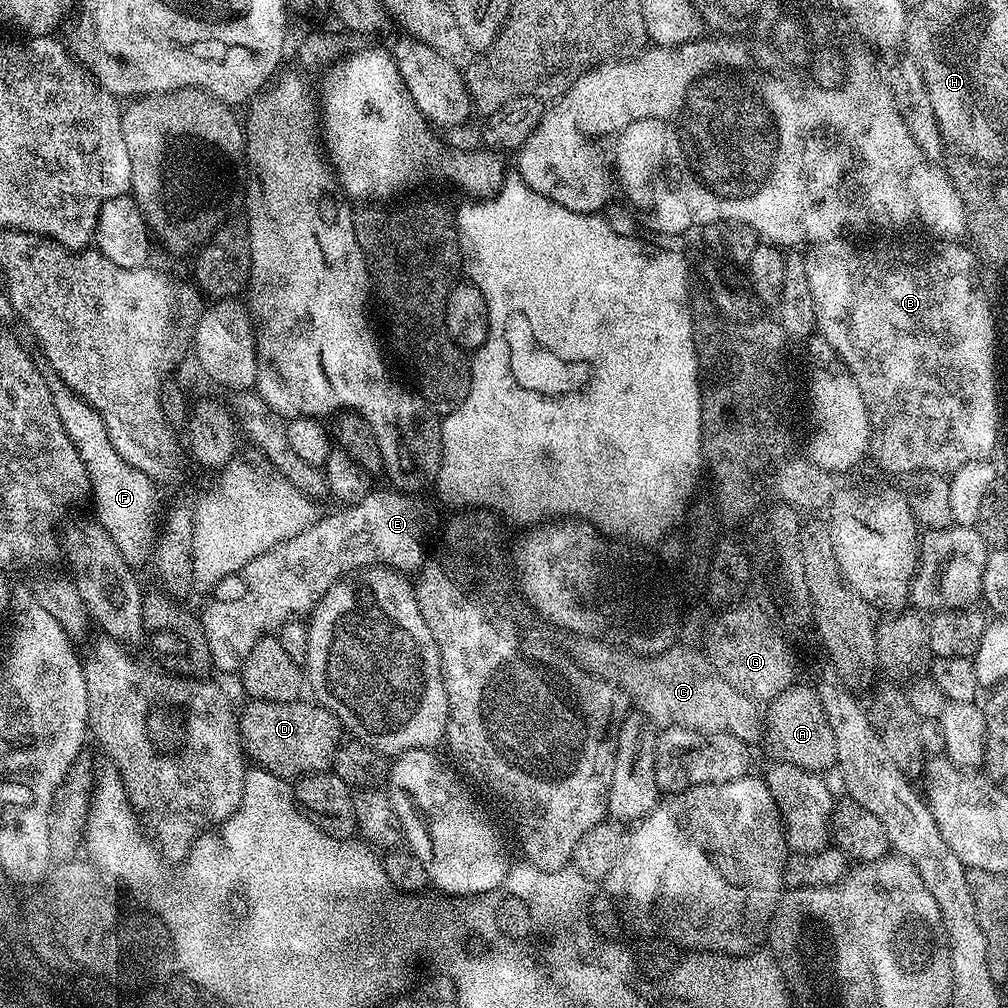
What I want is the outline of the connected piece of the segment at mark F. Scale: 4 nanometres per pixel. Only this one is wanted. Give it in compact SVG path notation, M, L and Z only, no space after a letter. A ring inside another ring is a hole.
M59 378L53 379L51 386L54 406L58 406L58 418L62 418L66 434L70 434L70 440L74 442L91 478L95 519L113 538L128 565L140 568L142 564L148 564L160 530L159 487L148 475L134 470L134 466L114 450L114 442L110 442L110 434L106 432L106 422L92 404Z

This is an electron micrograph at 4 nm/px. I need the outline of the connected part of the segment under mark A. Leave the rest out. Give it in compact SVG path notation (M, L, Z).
M794 682L777 698L767 703L763 717L762 742L777 763L801 767L808 772L819 774L832 770L836 765L837 750L833 727L822 710L821 700L815 687Z

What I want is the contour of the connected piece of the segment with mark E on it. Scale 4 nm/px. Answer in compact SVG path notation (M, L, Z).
M373 490L362 502L337 507L337 512L317 519L302 534L296 534L286 542L266 550L254 558L240 572L226 577L211 589L212 597L199 613L206 642L212 655L212 667L216 672L239 673L244 659L264 636L279 633L280 627L289 620L304 618L329 590L342 579L359 574L369 568L393 568L405 574L419 573L430 552L428 544L428 508L416 494L399 490L380 492Z

